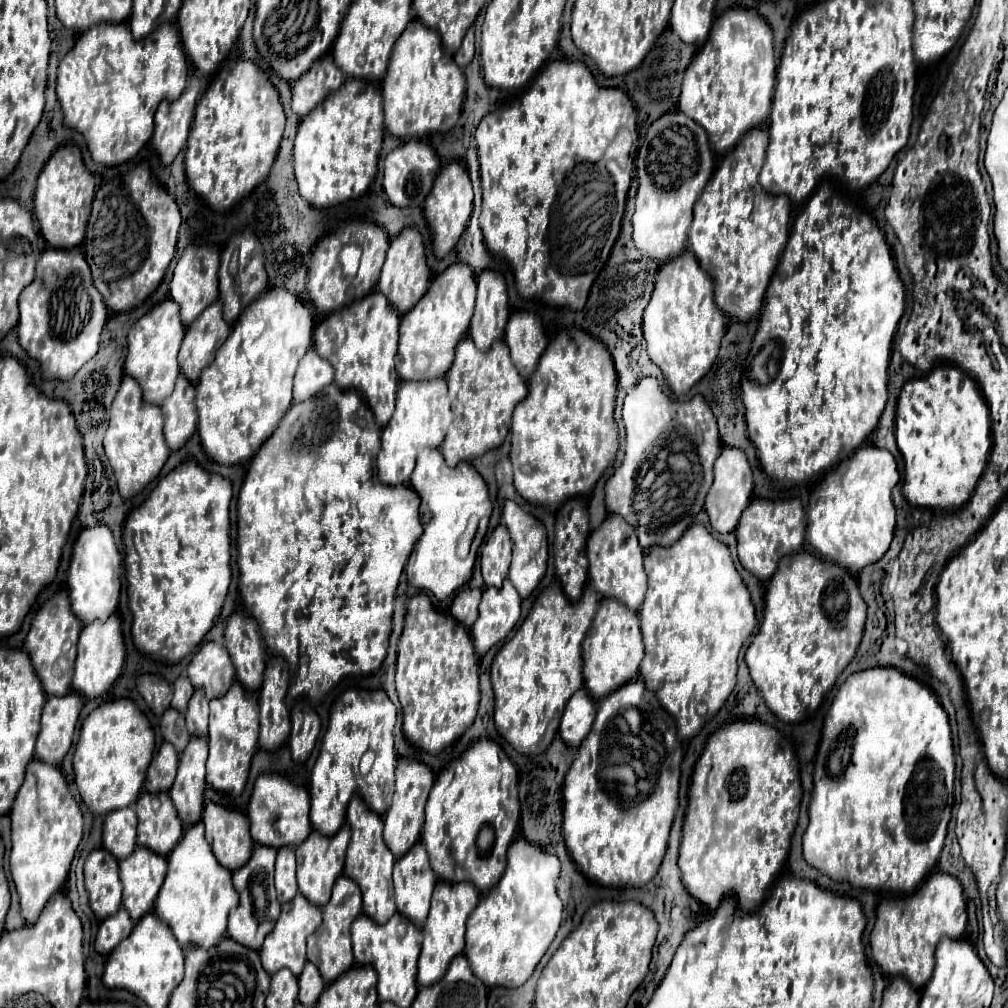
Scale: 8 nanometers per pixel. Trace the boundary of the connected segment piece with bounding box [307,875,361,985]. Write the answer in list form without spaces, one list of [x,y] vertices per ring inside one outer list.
[[[341,875],[333,887],[331,901],[323,907],[323,923],[321,927],[307,937],[307,957],[319,969],[325,985],[333,983],[345,971],[355,965],[351,951],[351,923],[361,915],[361,889],[347,875]]]

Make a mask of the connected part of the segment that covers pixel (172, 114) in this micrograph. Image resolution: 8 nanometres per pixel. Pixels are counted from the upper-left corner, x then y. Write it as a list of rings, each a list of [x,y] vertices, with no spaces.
[[[195,75],[191,79],[191,87],[187,87],[177,101],[163,101],[155,113],[155,133],[151,145],[163,165],[171,165],[177,153],[185,147],[197,105],[197,95],[199,77]]]

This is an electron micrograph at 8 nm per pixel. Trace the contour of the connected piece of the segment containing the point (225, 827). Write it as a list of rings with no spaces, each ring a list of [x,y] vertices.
[[[207,801],[203,809],[203,825],[207,841],[225,869],[235,871],[249,861],[255,843],[249,833],[251,821],[245,813],[231,813],[229,809]]]

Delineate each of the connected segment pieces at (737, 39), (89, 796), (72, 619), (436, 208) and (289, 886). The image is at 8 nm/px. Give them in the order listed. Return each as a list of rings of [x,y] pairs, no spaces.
[[[729,9],[711,29],[709,41],[691,61],[679,97],[679,111],[697,121],[709,135],[711,147],[725,155],[739,139],[765,123],[775,89],[775,51],[771,27],[747,9]]]
[[[115,699],[89,713],[75,745],[73,769],[79,795],[93,815],[107,815],[115,809],[129,807],[139,799],[153,749],[153,729],[131,699]]]
[[[59,591],[57,595],[53,595],[53,599],[49,599],[33,617],[31,629],[25,639],[25,651],[29,653],[33,669],[49,697],[63,697],[71,691],[71,673],[75,665],[77,637],[81,633],[81,627],[81,621],[71,613],[67,591]]]
[[[459,163],[445,165],[439,177],[435,179],[435,185],[425,201],[425,219],[433,231],[433,249],[437,259],[443,259],[445,255],[449,255],[451,249],[457,245],[459,237],[467,229],[471,211],[473,211],[473,187],[465,167]]]
[[[279,849],[277,851],[277,869],[275,869],[275,887],[281,903],[291,901],[297,891],[295,879],[295,851],[293,849]]]

